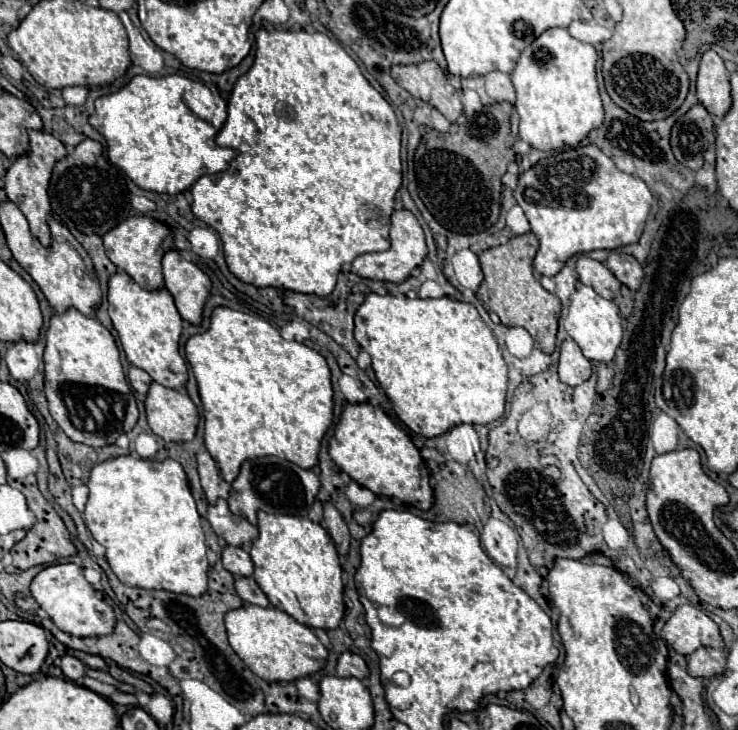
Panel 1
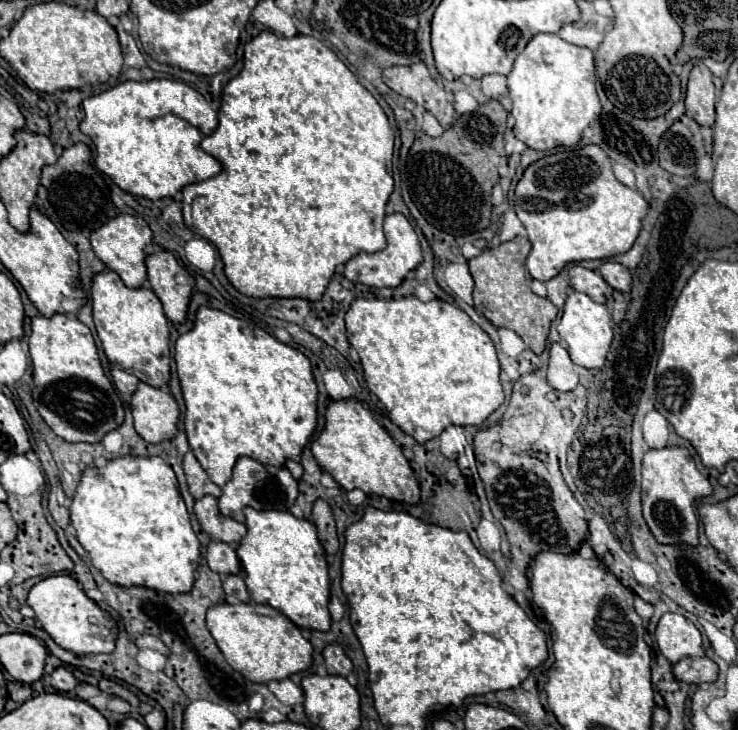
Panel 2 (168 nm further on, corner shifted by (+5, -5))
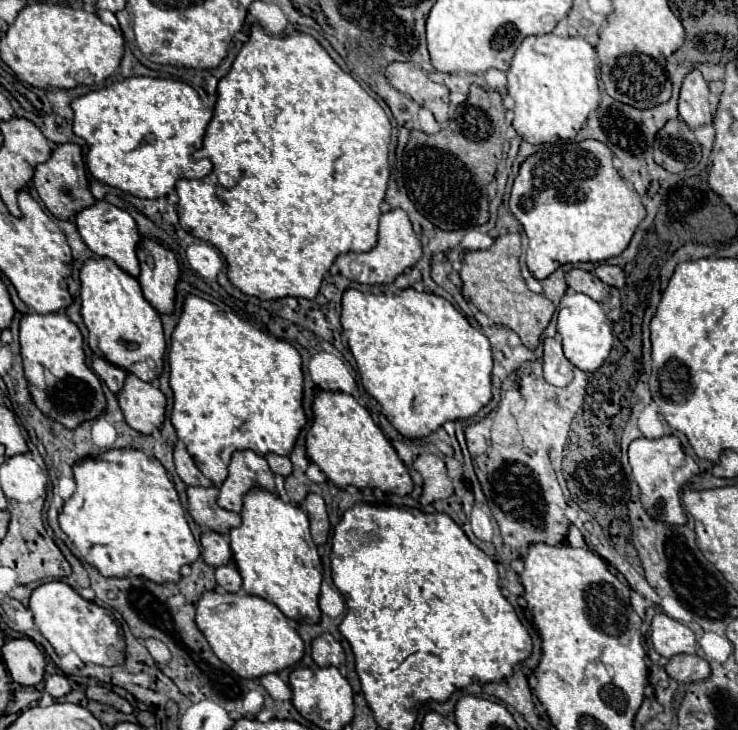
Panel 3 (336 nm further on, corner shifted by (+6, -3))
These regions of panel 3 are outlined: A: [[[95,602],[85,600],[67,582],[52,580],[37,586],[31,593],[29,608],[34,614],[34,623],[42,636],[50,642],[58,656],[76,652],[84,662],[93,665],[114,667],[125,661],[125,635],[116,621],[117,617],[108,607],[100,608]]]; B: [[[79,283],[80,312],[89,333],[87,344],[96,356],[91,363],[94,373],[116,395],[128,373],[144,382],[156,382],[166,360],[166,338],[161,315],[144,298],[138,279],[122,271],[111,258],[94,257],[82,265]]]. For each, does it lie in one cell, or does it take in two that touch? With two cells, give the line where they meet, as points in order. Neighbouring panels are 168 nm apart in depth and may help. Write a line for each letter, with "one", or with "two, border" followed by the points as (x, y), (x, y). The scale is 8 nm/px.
A: one
B: two, border (96, 356), (102, 356), (110, 362), (119, 365), (127, 373)

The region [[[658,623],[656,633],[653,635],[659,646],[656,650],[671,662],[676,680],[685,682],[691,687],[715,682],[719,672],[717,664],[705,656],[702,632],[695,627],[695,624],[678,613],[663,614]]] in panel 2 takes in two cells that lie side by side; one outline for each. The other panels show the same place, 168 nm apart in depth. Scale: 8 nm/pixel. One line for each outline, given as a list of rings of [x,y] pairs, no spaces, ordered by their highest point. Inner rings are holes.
[[[666,613],[658,623],[653,635],[659,646],[656,650],[672,665],[681,658],[705,656],[702,632],[691,620],[678,613]]]
[[[707,656],[686,657],[672,665],[676,680],[691,687],[715,682],[718,678],[717,664]]]

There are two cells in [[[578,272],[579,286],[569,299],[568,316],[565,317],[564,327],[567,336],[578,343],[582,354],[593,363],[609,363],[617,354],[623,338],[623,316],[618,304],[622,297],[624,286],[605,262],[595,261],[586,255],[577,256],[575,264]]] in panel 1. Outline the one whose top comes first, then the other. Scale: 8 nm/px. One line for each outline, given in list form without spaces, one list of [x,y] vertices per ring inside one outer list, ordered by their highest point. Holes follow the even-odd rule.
[[[579,255],[575,268],[578,272],[579,282],[592,287],[604,299],[618,301],[622,297],[623,292],[620,293],[620,289],[623,291],[624,286],[618,282],[605,262],[600,263],[586,255]]]
[[[579,284],[569,299],[568,316],[564,327],[567,336],[578,343],[582,354],[593,363],[609,363],[617,354],[623,338],[623,316],[618,301],[604,299],[592,287]]]

